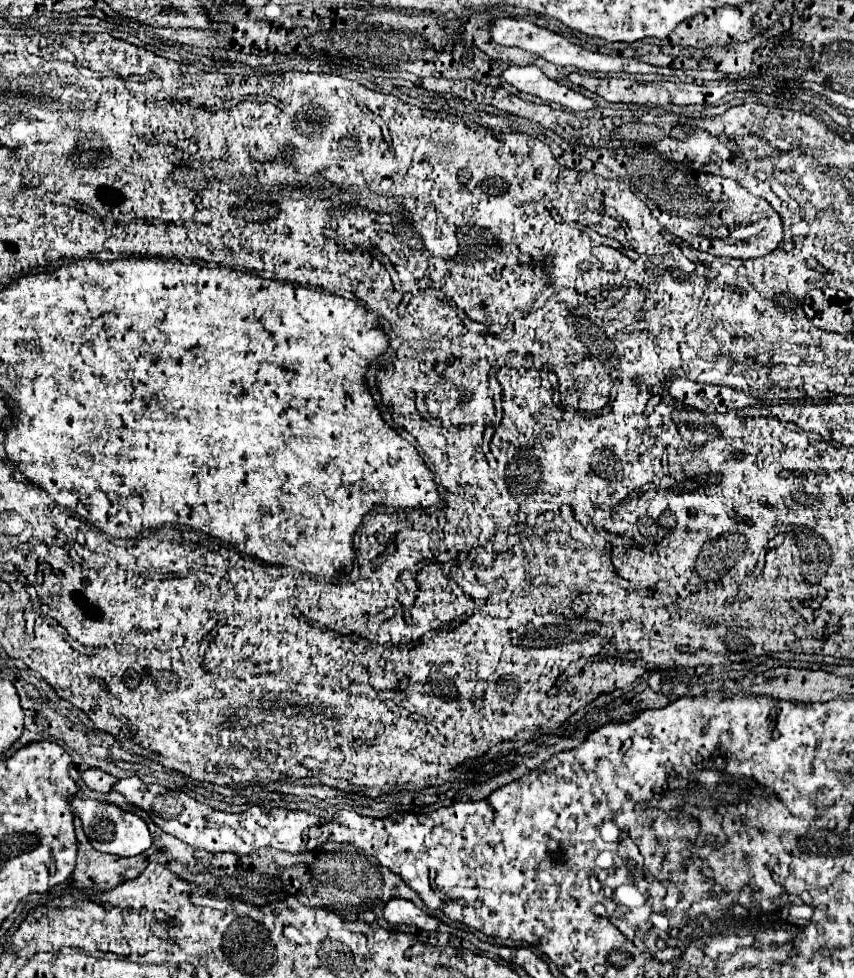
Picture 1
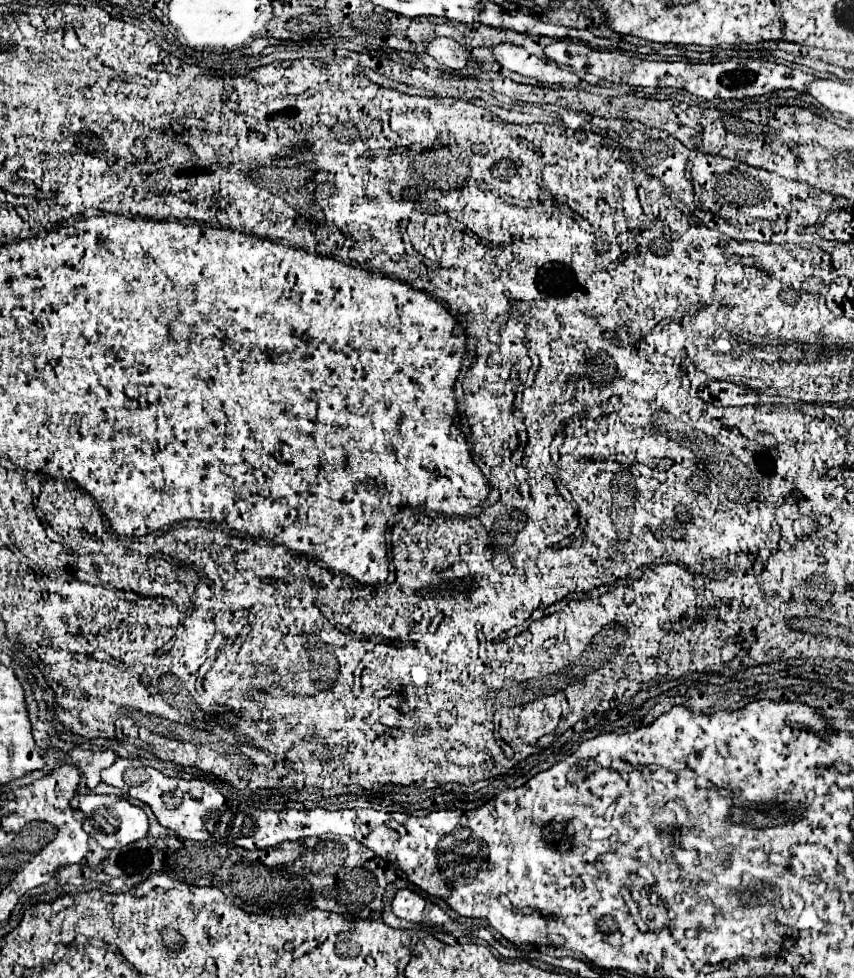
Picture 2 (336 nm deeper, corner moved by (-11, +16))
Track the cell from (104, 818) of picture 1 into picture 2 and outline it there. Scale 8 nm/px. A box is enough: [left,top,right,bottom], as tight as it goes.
[72,794,148,850]

